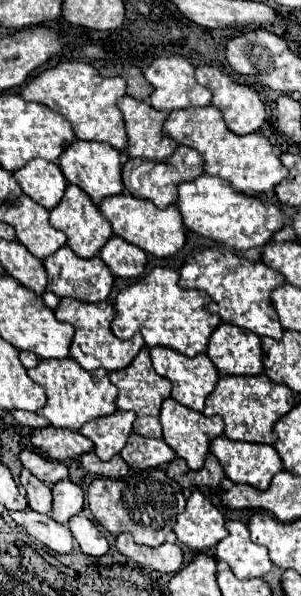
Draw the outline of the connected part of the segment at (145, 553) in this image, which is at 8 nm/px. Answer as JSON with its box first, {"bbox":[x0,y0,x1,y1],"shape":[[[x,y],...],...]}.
{"bbox":[116,534,184,572],"shape":[[[120,534],[116,538],[116,548],[120,554],[138,562],[140,566],[150,566],[158,572],[178,572],[182,568],[182,560],[184,560],[178,544],[166,542],[158,548],[138,546],[138,544],[134,544],[132,536],[128,536],[128,534]]]}

